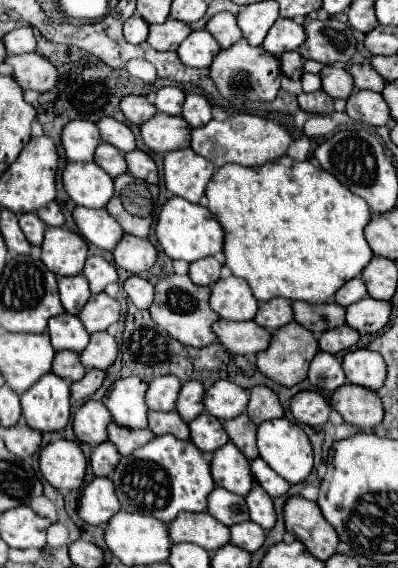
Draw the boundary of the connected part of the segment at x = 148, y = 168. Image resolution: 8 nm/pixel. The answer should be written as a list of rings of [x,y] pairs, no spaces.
[[[135,149],[131,153],[125,153],[125,161],[129,165],[129,173],[137,179],[143,179],[147,183],[159,183],[159,171],[155,161],[141,149]]]

